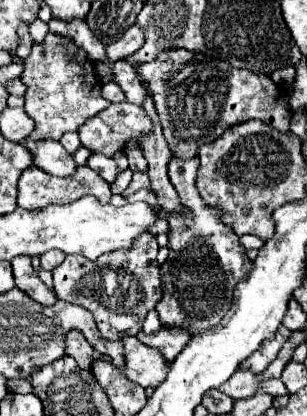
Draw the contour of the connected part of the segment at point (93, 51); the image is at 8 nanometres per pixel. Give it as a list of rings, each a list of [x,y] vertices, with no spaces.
[[[51,18],[49,20],[49,32],[57,32],[61,36],[71,38],[79,48],[83,48],[89,58],[93,62],[107,62],[107,56],[103,54],[105,44],[101,44],[95,34],[91,32],[91,28],[87,26],[87,22],[83,18],[75,18],[69,22],[63,22],[59,18]]]

